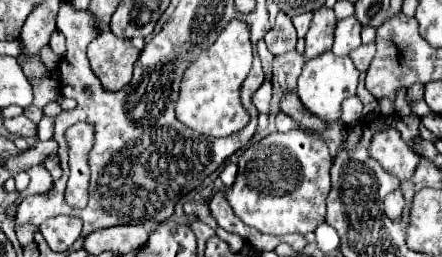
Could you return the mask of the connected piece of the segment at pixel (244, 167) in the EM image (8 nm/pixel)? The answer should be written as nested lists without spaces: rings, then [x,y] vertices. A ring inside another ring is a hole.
[[[292,129],[286,133],[272,133],[262,141],[248,145],[238,159],[238,175],[230,191],[226,191],[226,199],[234,213],[250,227],[260,229],[268,235],[288,235],[288,233],[308,233],[314,231],[326,217],[326,197],[330,193],[330,165],[332,157],[328,153],[328,145],[320,139],[318,133],[308,129]]]

